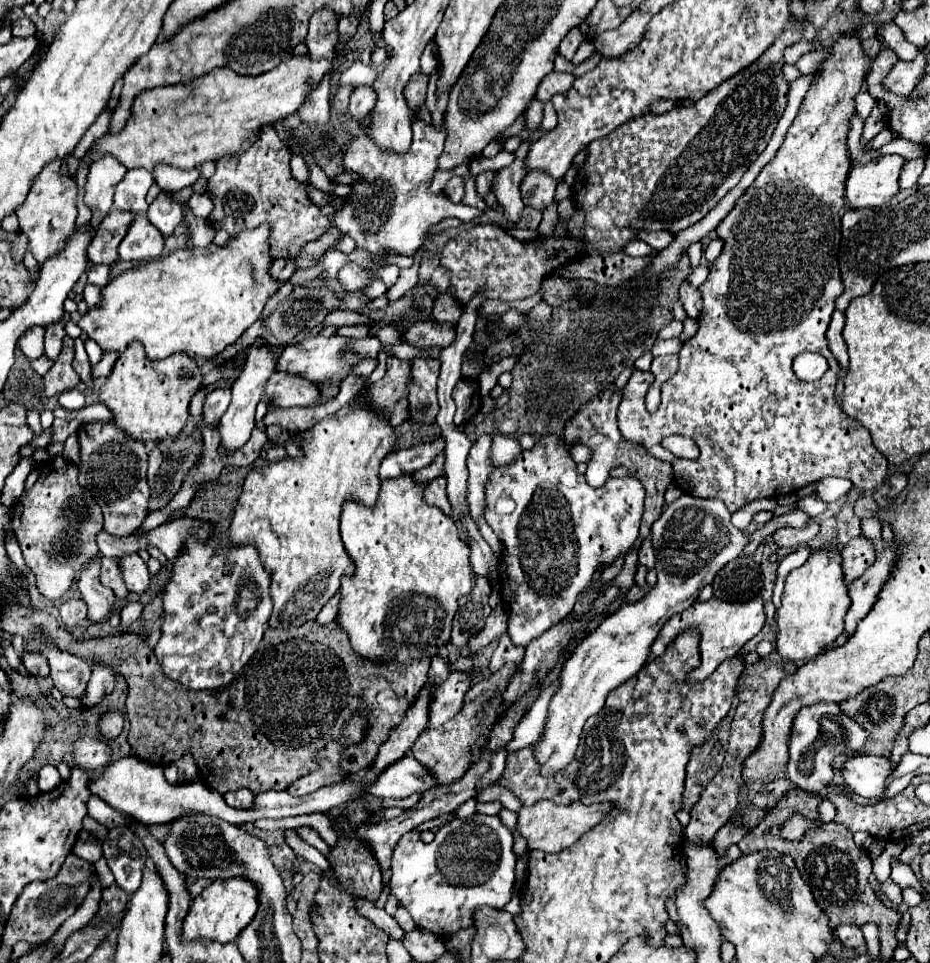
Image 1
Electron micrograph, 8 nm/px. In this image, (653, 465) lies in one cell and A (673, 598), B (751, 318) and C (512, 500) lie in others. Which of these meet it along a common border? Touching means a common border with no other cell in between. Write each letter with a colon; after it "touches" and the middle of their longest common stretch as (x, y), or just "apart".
A: touches (656, 519)
B: touches (640, 443)
C: touches (642, 511)

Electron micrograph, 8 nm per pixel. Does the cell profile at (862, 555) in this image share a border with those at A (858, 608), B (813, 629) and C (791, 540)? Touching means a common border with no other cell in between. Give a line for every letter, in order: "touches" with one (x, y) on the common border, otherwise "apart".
A: touches (874, 560)
B: touches (842, 567)
C: apart

